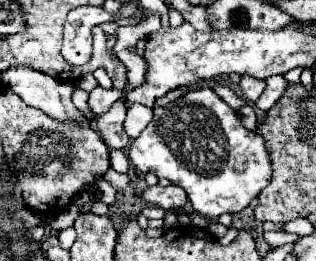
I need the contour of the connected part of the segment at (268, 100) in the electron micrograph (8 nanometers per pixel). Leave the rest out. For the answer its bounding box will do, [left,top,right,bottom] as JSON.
[255,76,285,110]

